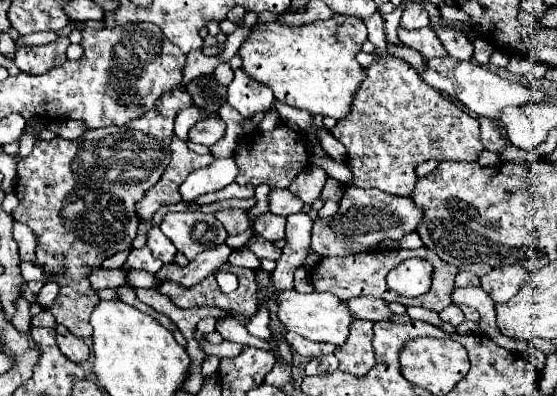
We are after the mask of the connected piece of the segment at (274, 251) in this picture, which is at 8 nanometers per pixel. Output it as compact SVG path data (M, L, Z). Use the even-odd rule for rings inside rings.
M253 237L253 239L249 239L247 241L247 247L259 257L259 259L273 259L273 261L277 261L279 257L281 257L281 249L277 249L273 243L269 243L269 241L265 241L263 237Z

